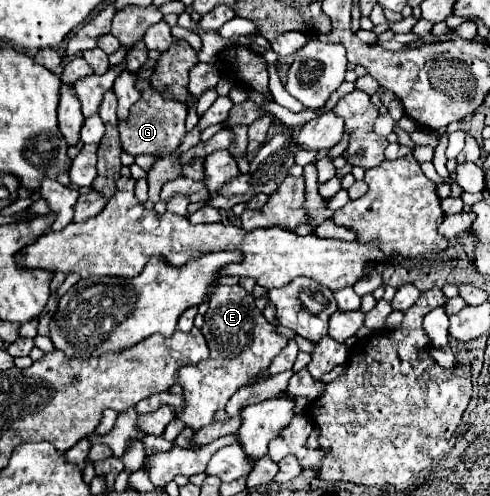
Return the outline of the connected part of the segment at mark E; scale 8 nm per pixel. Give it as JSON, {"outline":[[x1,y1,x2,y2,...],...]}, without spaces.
{"outline":[[219,285,209,301,209,309,203,315,203,335,209,343,209,359,197,365,185,365,179,371,179,385,183,387,185,411,177,415,194,431,211,424,217,409,223,409,231,395,247,385,249,379,259,377,271,363,271,359,287,345,287,337,275,333,263,313,255,307,255,297,241,285]]}

